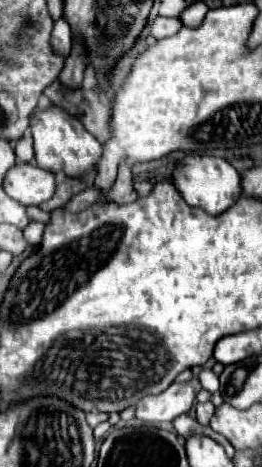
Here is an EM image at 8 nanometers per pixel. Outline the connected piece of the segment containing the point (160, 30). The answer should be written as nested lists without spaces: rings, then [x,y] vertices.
[[[159,16],[153,24],[151,24],[151,34],[155,38],[163,38],[163,36],[173,36],[181,30],[181,20],[179,18],[163,18]]]

